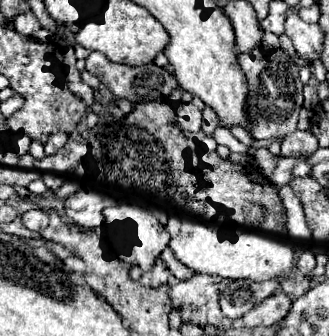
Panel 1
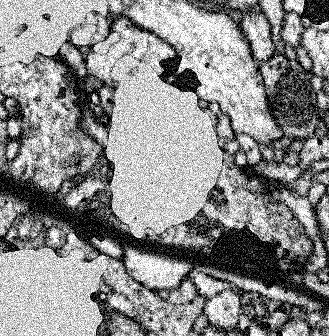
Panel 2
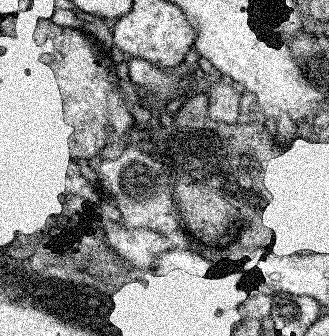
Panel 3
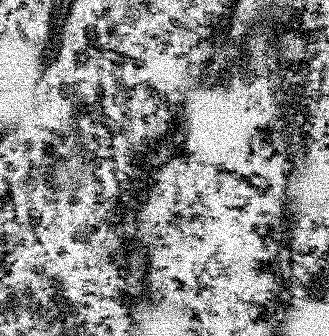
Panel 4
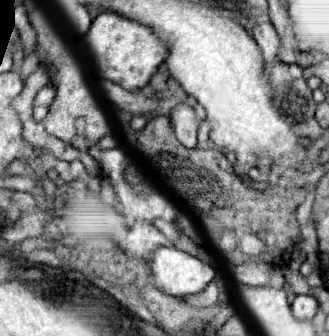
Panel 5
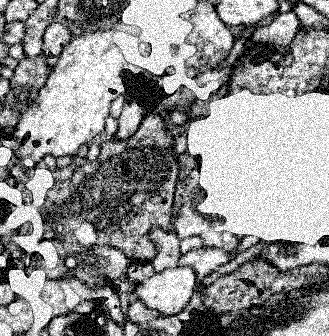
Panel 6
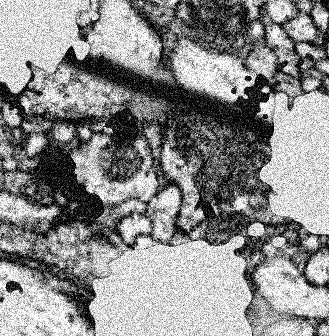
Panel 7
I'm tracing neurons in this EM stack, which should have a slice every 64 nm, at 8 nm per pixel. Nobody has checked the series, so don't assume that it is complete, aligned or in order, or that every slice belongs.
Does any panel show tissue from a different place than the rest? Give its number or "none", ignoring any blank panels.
4

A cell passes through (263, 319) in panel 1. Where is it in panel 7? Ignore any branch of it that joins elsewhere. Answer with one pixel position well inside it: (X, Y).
(295, 334)

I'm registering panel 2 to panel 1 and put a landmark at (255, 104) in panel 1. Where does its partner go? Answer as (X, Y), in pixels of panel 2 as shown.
(270, 108)

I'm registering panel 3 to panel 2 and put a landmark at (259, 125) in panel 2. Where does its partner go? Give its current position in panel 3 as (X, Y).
(287, 94)

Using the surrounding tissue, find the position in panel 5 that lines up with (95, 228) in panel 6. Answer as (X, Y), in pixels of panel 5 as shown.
(221, 234)

